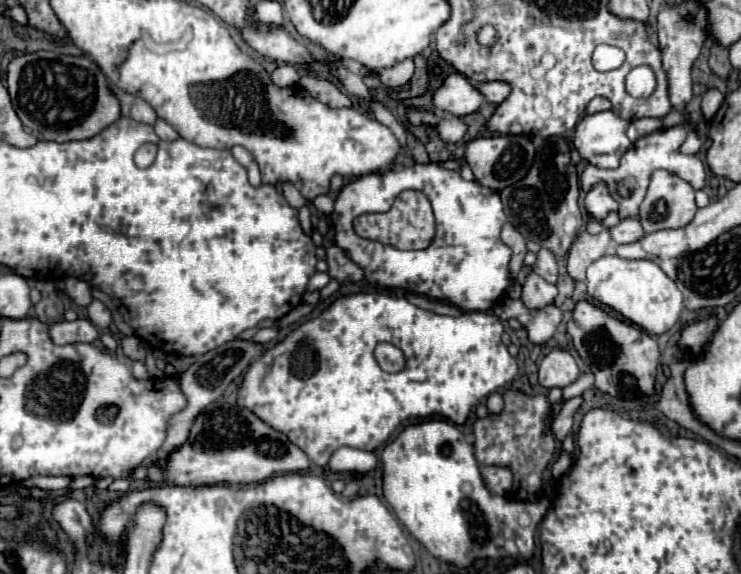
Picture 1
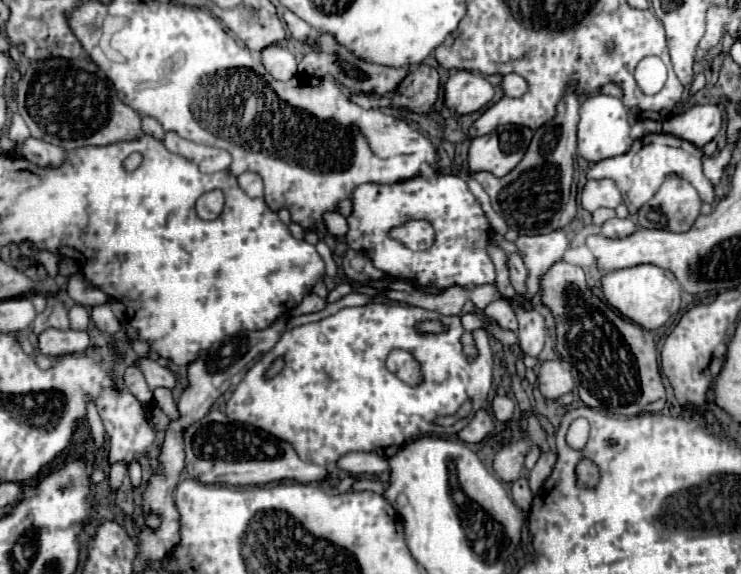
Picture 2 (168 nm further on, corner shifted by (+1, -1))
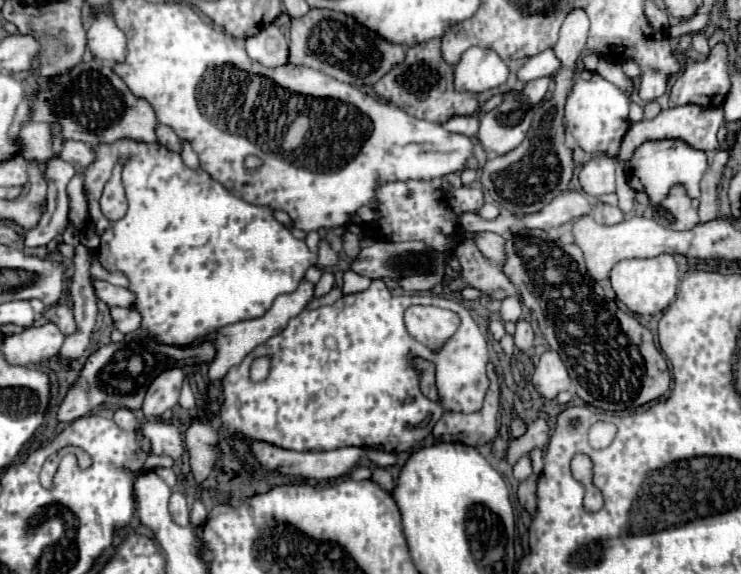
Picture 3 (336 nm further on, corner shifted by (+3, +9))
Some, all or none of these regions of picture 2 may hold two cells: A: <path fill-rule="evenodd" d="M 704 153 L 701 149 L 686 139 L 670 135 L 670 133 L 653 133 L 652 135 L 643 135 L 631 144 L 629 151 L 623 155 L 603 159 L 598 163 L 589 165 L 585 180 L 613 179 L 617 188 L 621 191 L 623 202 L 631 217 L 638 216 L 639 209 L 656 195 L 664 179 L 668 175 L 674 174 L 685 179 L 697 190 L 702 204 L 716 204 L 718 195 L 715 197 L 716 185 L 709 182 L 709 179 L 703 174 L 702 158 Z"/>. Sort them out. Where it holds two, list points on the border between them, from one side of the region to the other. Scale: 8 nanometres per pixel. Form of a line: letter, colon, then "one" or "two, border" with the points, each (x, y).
A: one

